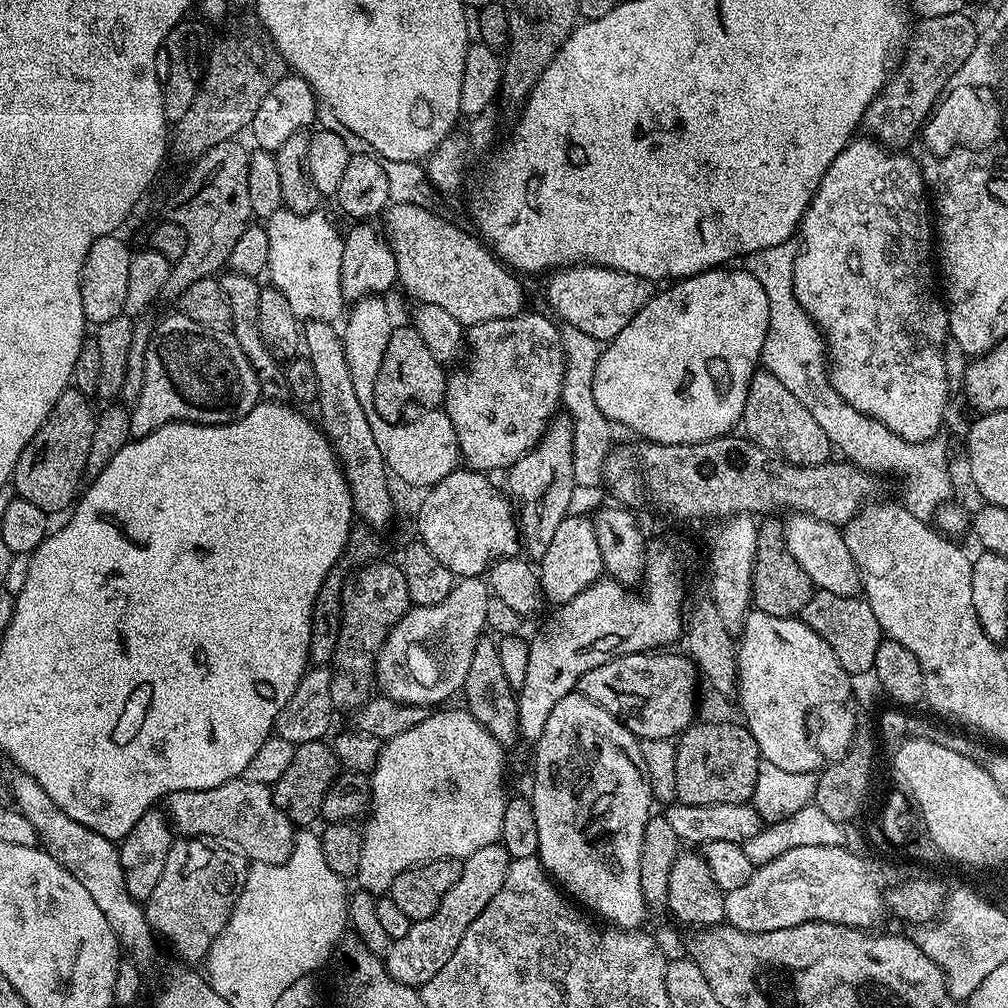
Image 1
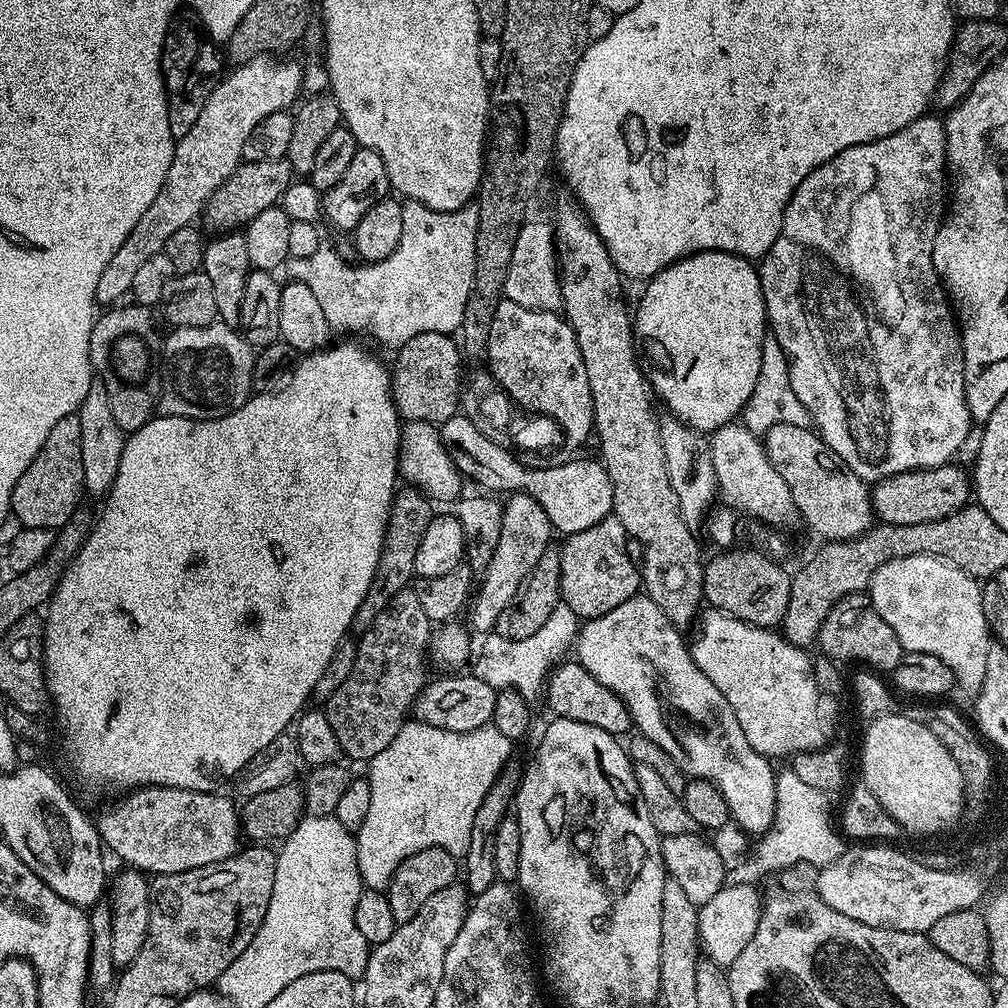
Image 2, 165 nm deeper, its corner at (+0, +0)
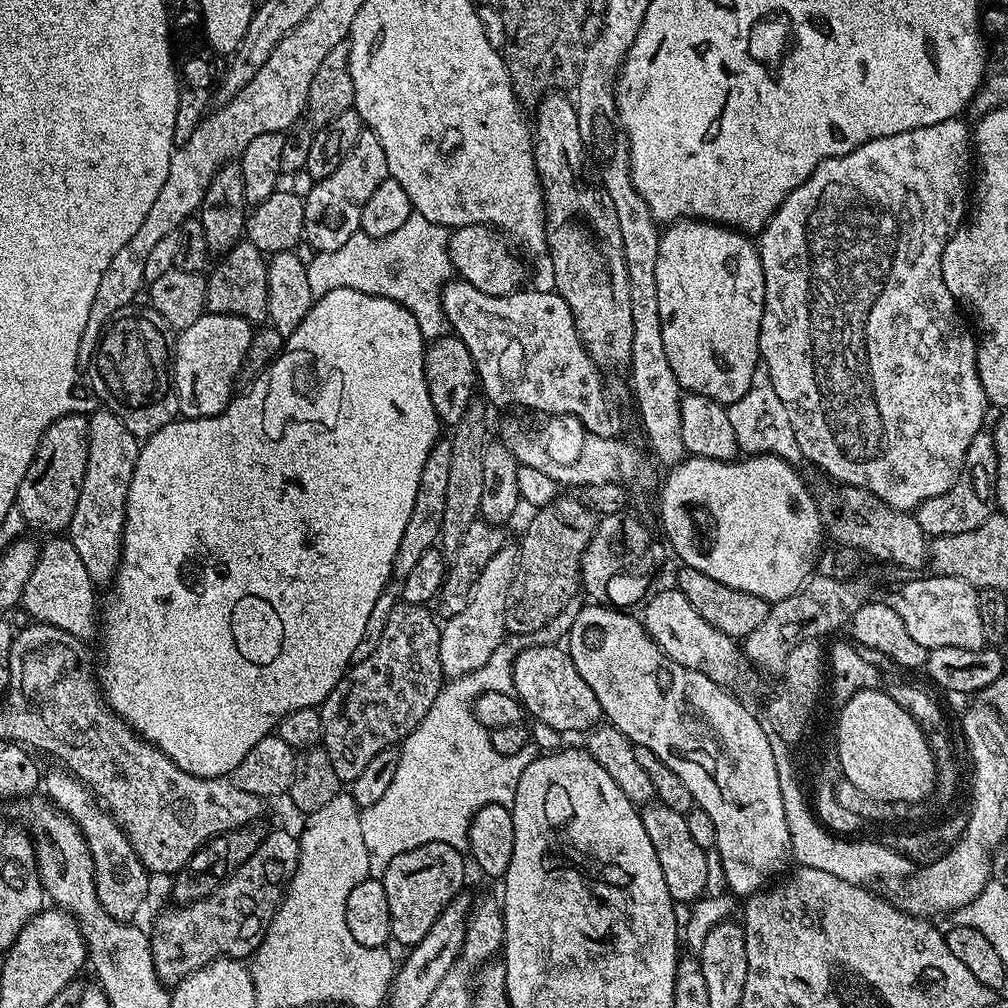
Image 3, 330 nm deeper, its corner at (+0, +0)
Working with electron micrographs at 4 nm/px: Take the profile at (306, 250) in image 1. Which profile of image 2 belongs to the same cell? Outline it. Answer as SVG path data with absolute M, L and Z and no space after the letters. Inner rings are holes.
M405 199L402 210L402 238L394 254L381 260L347 264L332 248L316 248L305 260L291 261L291 275L306 282L322 305L326 322L337 333L360 332L369 328L386 347L399 349L410 338L427 332L455 333L466 310L466 298L470 298L470 286L476 265L476 235L478 214L465 206L458 212L435 212L422 202Z

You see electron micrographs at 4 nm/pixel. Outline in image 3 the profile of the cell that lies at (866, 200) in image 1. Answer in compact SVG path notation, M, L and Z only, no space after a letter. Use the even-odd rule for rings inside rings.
M963 119L947 120L946 122L934 122L934 126L922 126L918 130L906 130L902 134L894 134L886 138L878 138L858 146L845 156L835 156L833 160L823 160L819 166L778 206L778 210L770 218L770 222L765 226L764 231L758 236L758 251L762 262L762 274L764 275L764 313L762 314L762 326L760 327L760 359L768 368L770 382L774 382L774 391L778 398L790 409L792 414L792 425L796 431L796 441L800 447L800 455L806 461L809 460L816 468L821 468L825 472L829 481L840 486L850 488L864 488L865 491L878 497L883 504L888 504L895 508L897 512L911 513L926 498L938 498L938 494L946 494L950 486L956 481L956 473L960 471L960 466L964 455L968 453L970 442L974 439L974 434L978 434L984 427L984 411L989 411L990 405L986 394L982 390L982 382L978 378L978 366L976 365L976 342L977 337L970 331L961 309L958 307L956 299L946 290L946 282L942 278L942 250L946 250L946 242L957 228L961 227L966 220L966 209L970 204L970 176L968 180L968 163L971 165L974 160L970 151L970 128L963 124Z

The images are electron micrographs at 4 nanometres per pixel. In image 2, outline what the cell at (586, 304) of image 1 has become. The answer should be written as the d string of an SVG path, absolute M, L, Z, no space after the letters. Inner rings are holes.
M529 219L522 226L514 242L514 254L510 258L510 266L506 270L504 299L518 302L518 306L543 312L556 312L561 307L556 237L551 223L543 224L540 220Z

